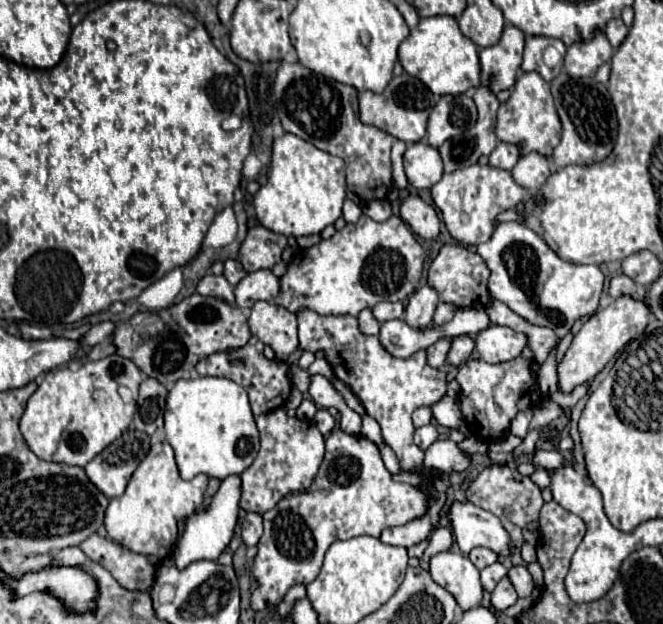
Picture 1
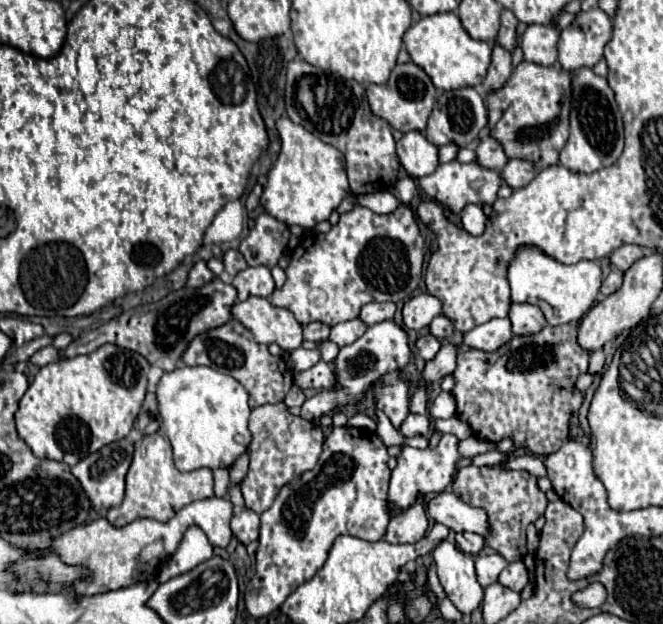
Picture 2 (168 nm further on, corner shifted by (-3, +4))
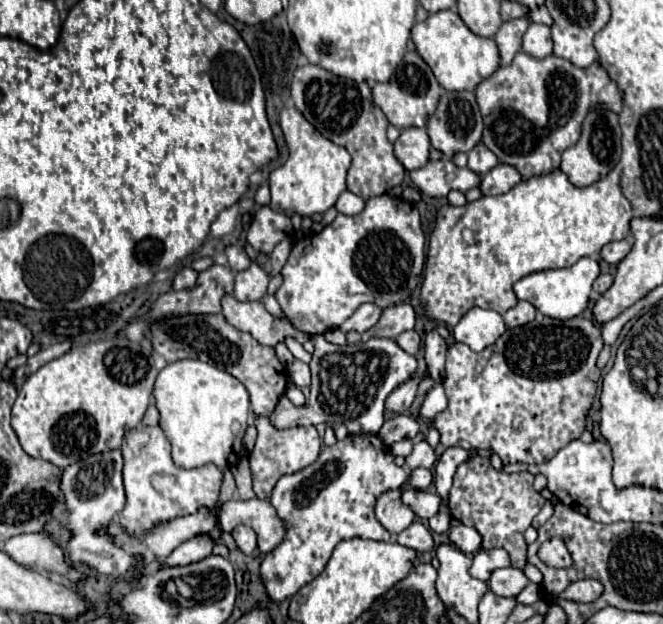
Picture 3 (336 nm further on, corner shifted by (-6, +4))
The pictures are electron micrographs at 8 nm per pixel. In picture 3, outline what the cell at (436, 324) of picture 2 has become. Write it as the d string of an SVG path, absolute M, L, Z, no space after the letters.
M433 329L427 333L425 343L425 361L427 361L427 373L435 383L443 381L443 369L445 369L445 355L447 355L447 341Z

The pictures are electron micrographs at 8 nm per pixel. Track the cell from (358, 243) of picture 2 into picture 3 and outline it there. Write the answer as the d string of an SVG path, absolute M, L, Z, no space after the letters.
M381 195L367 201L365 209L359 215L343 215L339 213L321 233L311 233L299 239L291 255L281 269L283 285L275 293L285 319L289 319L299 331L307 335L321 335L329 329L339 327L345 319L353 315L353 311L361 303L375 303L379 307L391 307L403 303L411 297L413 289L419 283L421 271L425 263L425 233L421 229L419 211L413 203Z

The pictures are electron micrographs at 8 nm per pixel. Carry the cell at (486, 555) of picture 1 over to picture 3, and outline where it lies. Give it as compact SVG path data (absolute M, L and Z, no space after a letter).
M457 525L449 529L449 539L453 545L457 545L463 553L477 553L481 549L481 537L475 529L467 527L467 525Z

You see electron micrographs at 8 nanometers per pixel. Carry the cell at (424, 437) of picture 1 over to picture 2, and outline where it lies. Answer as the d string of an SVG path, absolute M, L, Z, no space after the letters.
M408 413L408 417L400 425L400 433L404 437L416 437L416 435L428 435L430 431L430 421L426 415L414 415Z

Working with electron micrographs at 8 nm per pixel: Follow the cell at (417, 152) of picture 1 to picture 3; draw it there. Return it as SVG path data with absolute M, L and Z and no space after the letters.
M403 129L401 137L395 141L395 157L403 163L407 171L421 169L429 161L431 141L425 129Z

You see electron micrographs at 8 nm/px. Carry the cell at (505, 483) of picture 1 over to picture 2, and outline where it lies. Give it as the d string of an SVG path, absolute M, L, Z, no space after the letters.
M460 467L452 481L452 491L464 503L480 507L488 515L488 535L484 537L486 545L500 553L508 563L520 561L526 555L526 527L544 515L548 505L546 495L538 489L536 477L528 471L502 471L494 467Z

